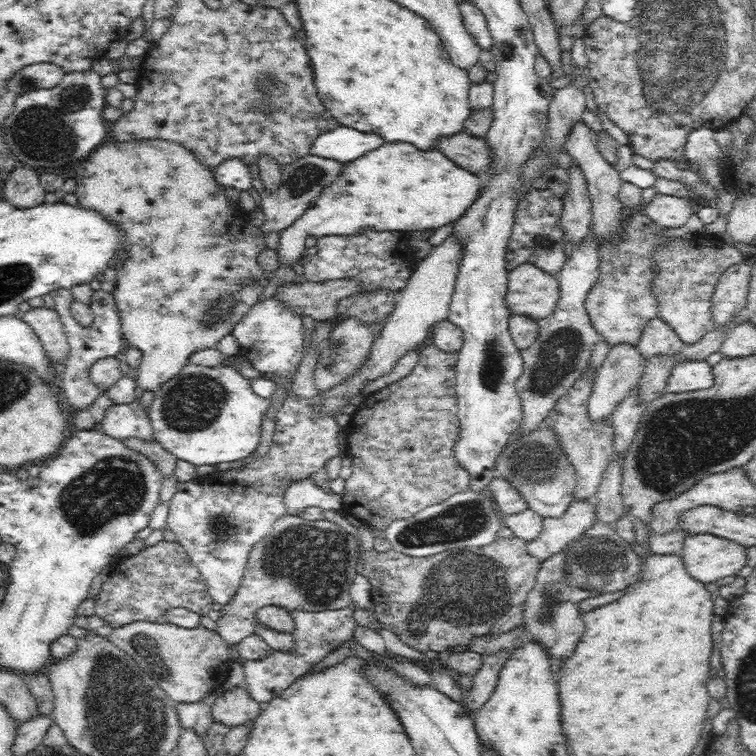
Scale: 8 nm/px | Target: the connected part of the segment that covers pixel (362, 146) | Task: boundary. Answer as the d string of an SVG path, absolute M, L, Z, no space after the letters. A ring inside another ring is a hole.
M346 125L320 134L314 141L310 153L338 162L350 162L376 150L384 144L384 139L376 134L366 134Z

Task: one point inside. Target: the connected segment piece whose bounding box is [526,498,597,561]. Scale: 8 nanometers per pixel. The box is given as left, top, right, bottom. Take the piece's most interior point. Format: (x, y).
(557, 532)

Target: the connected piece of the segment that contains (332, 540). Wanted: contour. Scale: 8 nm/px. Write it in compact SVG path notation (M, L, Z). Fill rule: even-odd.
M282 516L260 542L257 542L249 552L243 578L234 598L224 604L217 620L217 633L230 645L238 644L243 638L250 636L257 627L256 613L266 605L286 607L308 612L324 612L325 610L340 610L352 603L350 586L359 569L359 556L362 547L358 535L347 525L337 520L304 520L299 516Z

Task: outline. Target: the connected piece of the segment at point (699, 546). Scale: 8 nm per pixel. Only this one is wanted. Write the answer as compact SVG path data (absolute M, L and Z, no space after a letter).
M694 534L685 538L682 559L688 574L704 584L726 576L737 576L747 565L747 547L714 534Z

